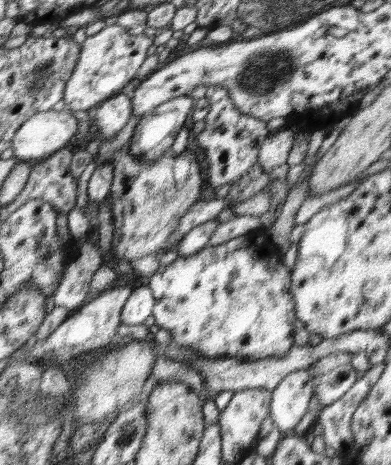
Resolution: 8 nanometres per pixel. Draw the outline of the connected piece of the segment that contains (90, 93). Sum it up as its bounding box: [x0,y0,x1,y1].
[63,23,153,111]

